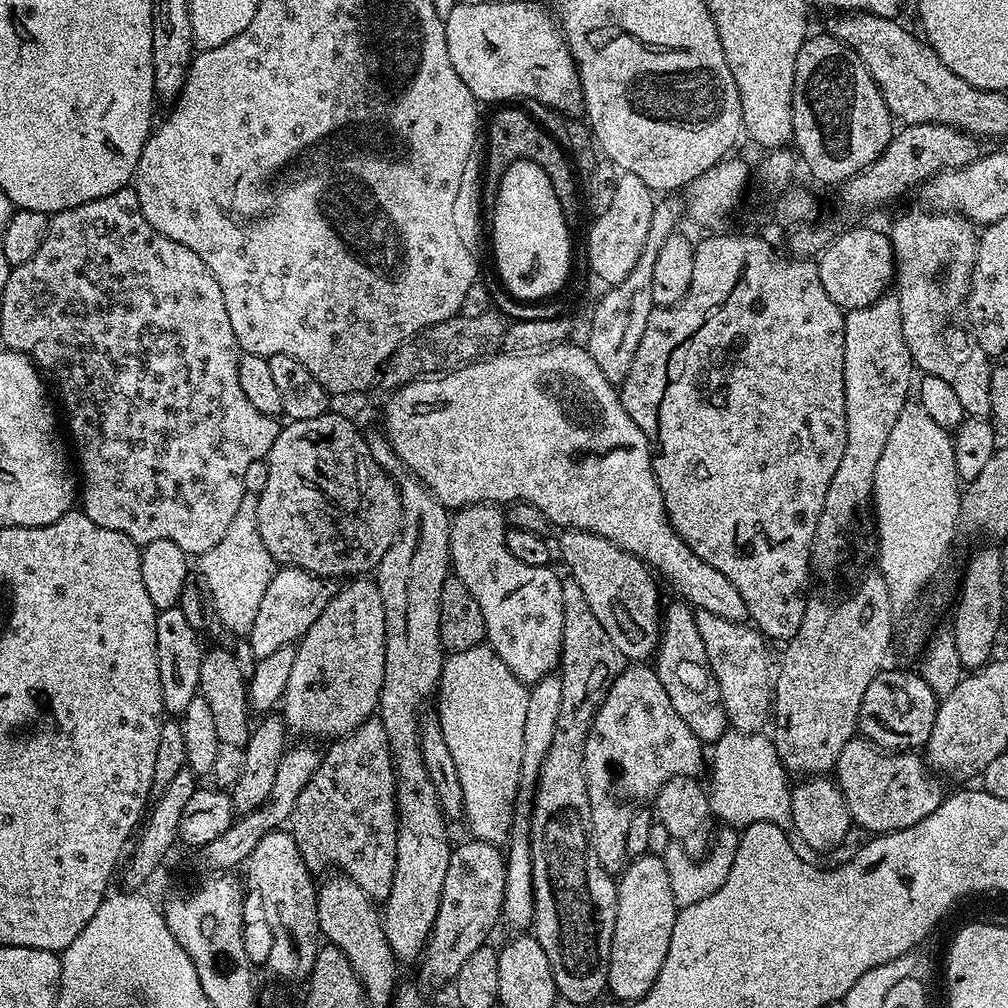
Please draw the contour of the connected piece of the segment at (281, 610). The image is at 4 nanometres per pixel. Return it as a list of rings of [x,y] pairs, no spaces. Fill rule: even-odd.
[[[277,567],[270,578],[270,586],[266,586],[266,594],[262,594],[254,626],[247,637],[254,654],[258,658],[274,654],[274,650],[286,644],[295,645],[303,640],[306,630],[310,630],[314,622],[318,622],[318,614],[326,610],[337,591],[335,579],[315,576],[301,568]]]

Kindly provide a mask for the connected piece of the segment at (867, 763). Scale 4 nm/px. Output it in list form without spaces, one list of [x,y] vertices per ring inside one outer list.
[[[859,734],[842,746],[834,779],[846,798],[853,825],[865,828],[868,834],[906,830],[934,814],[946,795],[941,777],[930,771],[923,755],[915,751],[885,752]]]

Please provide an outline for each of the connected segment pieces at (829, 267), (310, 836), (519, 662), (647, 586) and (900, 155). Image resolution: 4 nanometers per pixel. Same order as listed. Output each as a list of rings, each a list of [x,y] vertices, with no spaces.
[[[848,228],[844,233],[833,235],[827,248],[818,257],[818,274],[822,278],[822,287],[826,294],[834,298],[839,308],[851,310],[870,306],[889,291],[896,274],[896,256],[892,252],[892,242],[876,228]]]
[[[373,718],[362,722],[362,726],[358,726],[352,732],[348,733],[347,736],[339,737],[332,746],[333,748],[329,752],[325,751],[323,753],[318,770],[314,770],[310,782],[306,782],[306,786],[298,794],[298,800],[294,802],[294,814],[290,821],[290,831],[294,842],[298,846],[298,850],[302,854],[302,858],[306,862],[306,866],[312,873],[320,874],[320,871],[327,864],[333,864],[336,867],[333,869],[337,873],[349,876],[373,902],[382,902],[390,894],[392,875],[394,874],[394,866],[396,865],[396,778],[392,767],[392,751],[388,745],[388,735],[380,719]]]
[[[472,504],[468,508],[459,509],[451,517],[450,520],[450,538],[448,539],[448,554],[450,557],[451,571],[462,582],[462,586],[466,586],[466,590],[470,590],[470,594],[474,594],[474,599],[478,601],[478,607],[482,609],[482,618],[486,622],[486,640],[492,649],[498,654],[498,658],[502,658],[502,662],[506,662],[506,666],[510,666],[510,670],[516,677],[526,686],[536,684],[544,676],[551,676],[560,667],[560,655],[562,654],[562,622],[564,615],[562,614],[562,580],[552,573],[551,567],[543,568],[542,566],[526,566],[526,562],[518,562],[518,558],[514,558],[514,554],[510,554],[510,550],[506,550],[506,534],[509,525],[505,520],[505,509],[494,504]]]
[[[565,529],[559,535],[556,545],[559,559],[561,556],[570,570],[571,579],[578,582],[590,610],[606,629],[610,642],[614,642],[625,661],[647,661],[653,655],[654,646],[659,644],[662,631],[662,603],[656,589],[657,577],[643,560],[601,535],[576,529]]]
[[[906,124],[893,135],[892,141],[870,166],[839,185],[840,200],[852,208],[872,208],[892,200],[906,191],[908,184],[921,185],[941,170],[965,168],[982,154],[977,137],[941,124]]]

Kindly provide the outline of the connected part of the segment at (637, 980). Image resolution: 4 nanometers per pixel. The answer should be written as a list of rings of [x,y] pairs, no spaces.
[[[645,854],[635,857],[619,873],[616,885],[616,917],[614,938],[610,942],[610,966],[607,991],[621,1002],[641,1000],[652,989],[666,950],[670,950],[670,934],[674,934],[677,906],[670,890],[670,874],[659,856]]]

